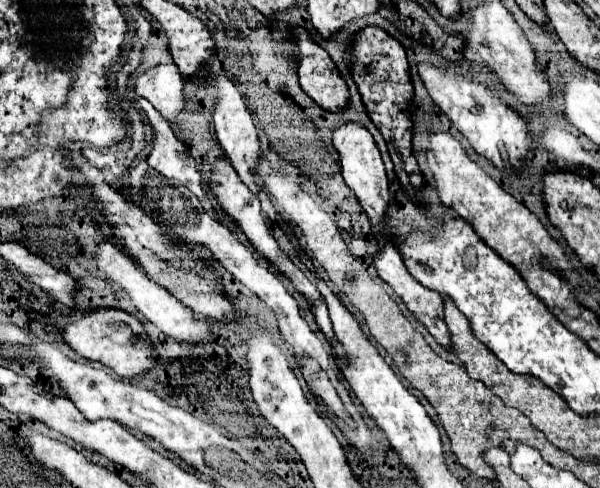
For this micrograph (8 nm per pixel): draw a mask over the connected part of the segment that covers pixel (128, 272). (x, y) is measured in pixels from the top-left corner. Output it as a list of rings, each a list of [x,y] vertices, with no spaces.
[[[110,242],[104,244],[104,250],[98,250],[94,254],[94,262],[98,266],[98,270],[102,270],[104,274],[108,274],[110,280],[114,280],[116,284],[120,284],[128,296],[132,298],[136,310],[148,320],[152,322],[160,332],[164,332],[166,336],[178,340],[178,342],[206,342],[210,340],[210,330],[208,330],[208,322],[204,318],[196,318],[194,312],[184,306],[178,298],[174,298],[166,288],[162,288],[160,284],[156,284],[154,280],[150,280],[138,266],[136,262],[126,256],[122,250],[114,248]]]

